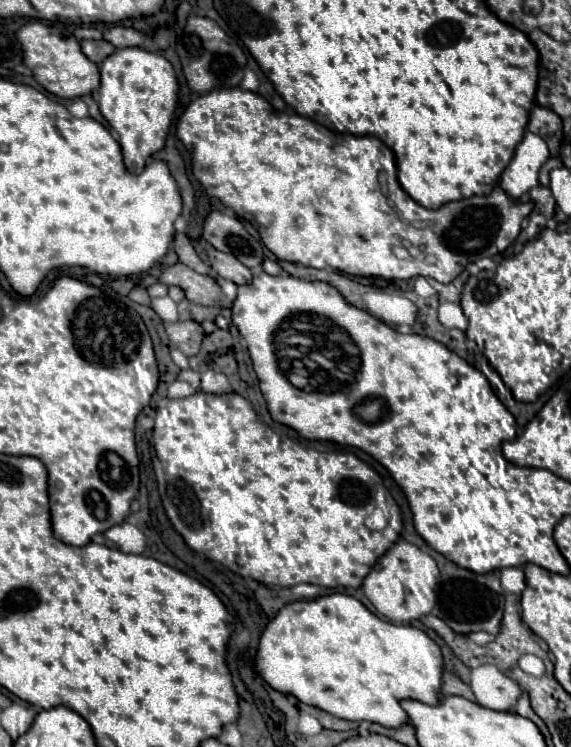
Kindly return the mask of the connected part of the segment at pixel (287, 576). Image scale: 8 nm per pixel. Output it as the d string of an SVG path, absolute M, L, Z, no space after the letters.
M193 394L189 398L167 398L161 408L157 408L155 416L155 428L149 439L149 443L155 452L153 469L159 484L159 494L163 508L167 512L167 518L171 520L173 528L185 538L189 548L193 548L199 554L205 554L209 560L215 560L223 566L227 566L231 572L237 572L241 576L253 578L267 586L297 586L301 582L325 586L325 588L359 588L363 578L369 574L373 564L379 556L383 556L399 538L391 526L387 526L381 532L373 532L365 526L365 518L373 512L375 504L375 492L379 486L379 474L371 470L367 464L363 464L359 458L349 452L319 452L313 448L301 446L294 440L284 437L279 438L269 426L257 422L253 406L241 396L213 396L213 394Z

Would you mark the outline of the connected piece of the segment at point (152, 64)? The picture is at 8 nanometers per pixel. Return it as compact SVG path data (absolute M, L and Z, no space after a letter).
M121 48L109 56L99 70L99 110L119 136L125 168L131 174L139 174L143 172L147 158L163 150L175 116L177 78L173 66L161 54L143 48Z

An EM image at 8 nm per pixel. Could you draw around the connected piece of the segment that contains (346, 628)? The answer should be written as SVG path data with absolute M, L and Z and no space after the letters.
M327 594L317 600L285 604L265 626L255 656L255 672L273 690L291 694L299 702L321 708L341 720L369 720L385 728L399 728L409 720L399 706L399 700L403 698L437 704L441 670L441 650L423 630L385 622L371 614L357 598L347 594Z

